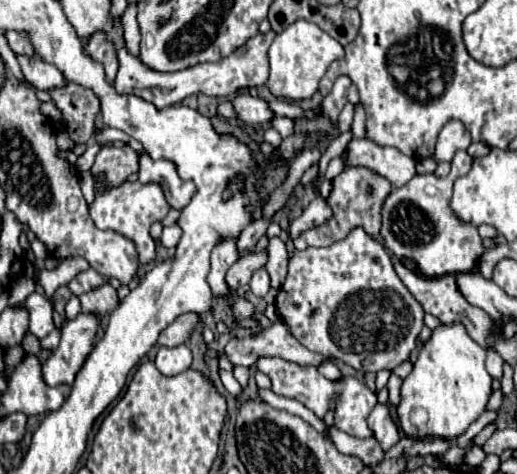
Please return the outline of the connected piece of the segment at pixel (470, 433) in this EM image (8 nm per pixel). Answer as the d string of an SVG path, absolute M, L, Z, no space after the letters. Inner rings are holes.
M483 412L474 423L472 423L467 431L457 439L459 447L466 447L467 444L479 433L493 418L497 416L497 412Z

